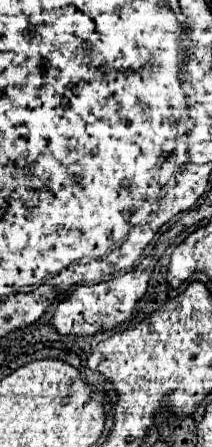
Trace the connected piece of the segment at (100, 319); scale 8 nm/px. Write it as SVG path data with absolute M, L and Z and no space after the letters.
M124 273L106 283L98 285L80 285L72 295L58 303L52 325L58 333L74 335L94 335L98 331L108 331L122 321L128 321L136 313L136 301L144 297L150 273Z

